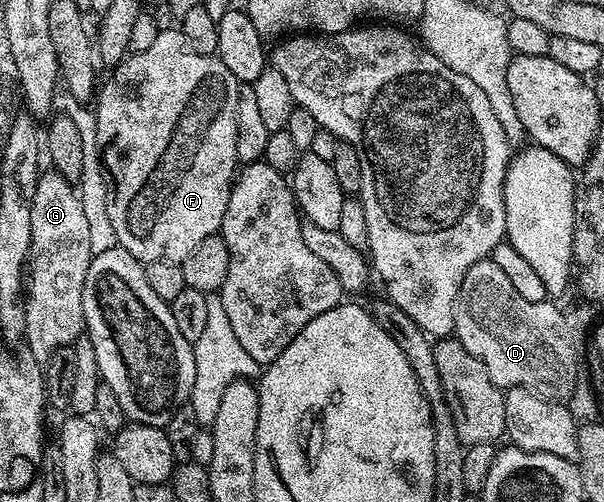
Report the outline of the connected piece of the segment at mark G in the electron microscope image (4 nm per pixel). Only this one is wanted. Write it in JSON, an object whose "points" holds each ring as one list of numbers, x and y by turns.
{"points":[[53,172,43,173,36,184,36,200,32,200,32,248,28,263,28,293,26,299,26,337,29,357,39,364,50,361,60,348,73,346,84,333,84,276,88,276,91,260,88,244,88,223,75,183]]}

